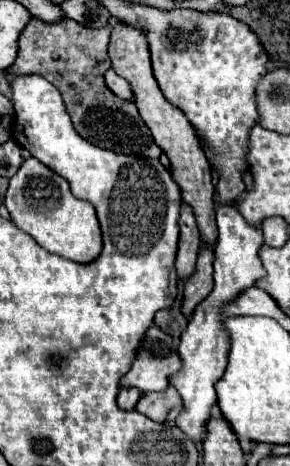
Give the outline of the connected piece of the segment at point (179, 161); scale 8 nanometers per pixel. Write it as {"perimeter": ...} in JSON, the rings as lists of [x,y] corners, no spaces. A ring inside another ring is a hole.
{"perimeter":[[[114,22],[108,54],[110,54],[110,60],[114,64],[114,72],[132,84],[134,102],[140,110],[140,116],[144,118],[146,126],[150,128],[154,142],[168,156],[170,166],[172,166],[172,176],[182,190],[182,200],[192,208],[192,212],[196,216],[202,242],[208,246],[214,246],[216,238],[218,238],[218,228],[216,228],[214,184],[212,184],[212,176],[210,176],[210,162],[208,162],[208,158],[204,158],[204,148],[196,136],[194,126],[188,122],[184,112],[180,112],[174,104],[170,104],[164,98],[164,94],[160,92],[156,78],[152,74],[150,50],[148,50],[148,40],[146,40],[144,32],[136,26],[126,24],[126,22]]]}

